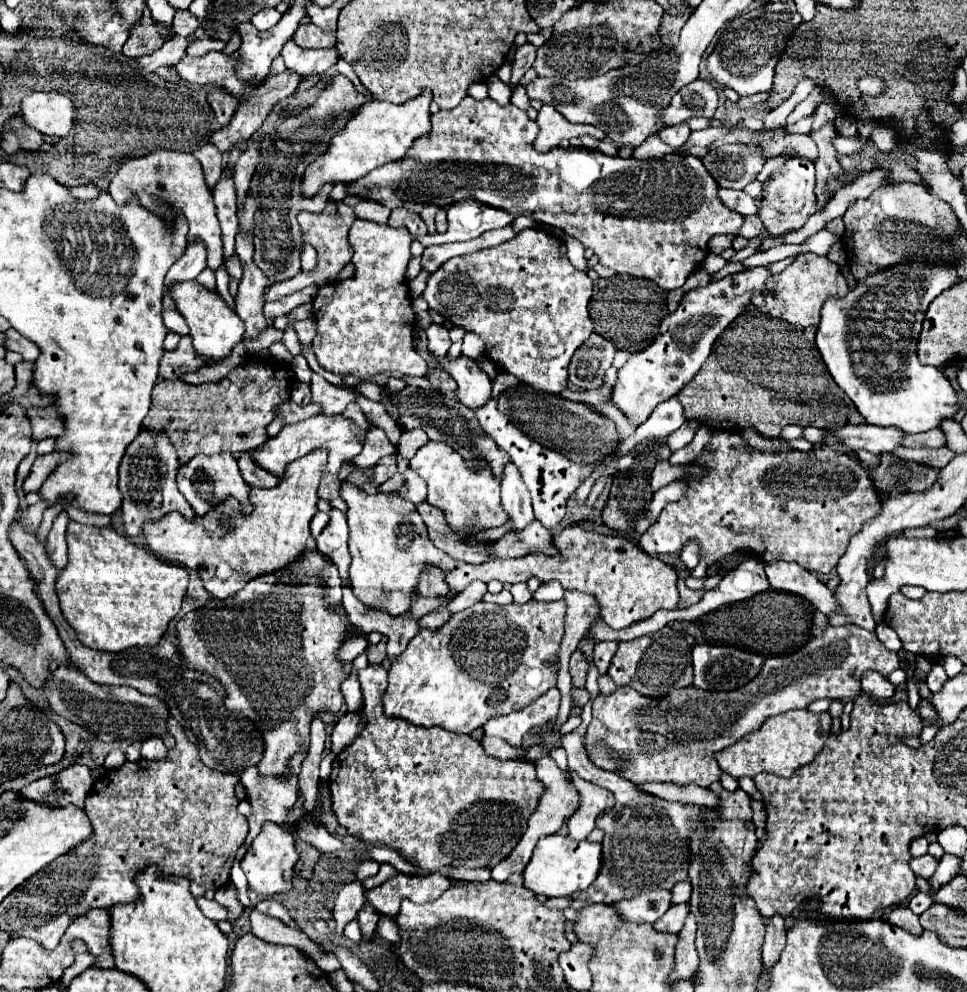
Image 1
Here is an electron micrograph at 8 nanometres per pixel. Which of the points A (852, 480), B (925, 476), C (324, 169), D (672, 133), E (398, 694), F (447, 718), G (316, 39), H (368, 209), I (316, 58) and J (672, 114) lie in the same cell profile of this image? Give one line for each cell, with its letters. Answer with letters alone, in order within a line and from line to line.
A
B
C
D
E F
G
H
I
J

